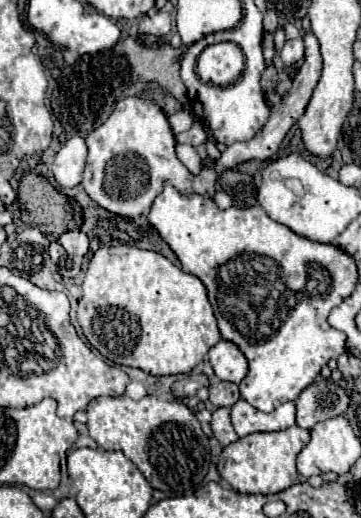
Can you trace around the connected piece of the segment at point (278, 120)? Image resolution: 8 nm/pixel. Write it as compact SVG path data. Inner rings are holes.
M306 32L304 34L304 64L300 66L300 72L296 74L294 82L292 82L292 88L290 92L282 98L280 104L272 106L272 114L270 114L270 120L266 122L266 126L248 142L234 142L232 146L228 146L224 152L222 152L220 158L208 166L208 168L202 168L202 172L198 176L194 176L194 192L200 194L200 196L206 196L206 198L212 198L214 192L216 192L216 180L218 180L218 174L224 172L224 170L232 169L242 162L248 160L268 160L276 154L280 142L284 140L286 132L292 128L292 124L298 122L298 118L304 114L306 110L306 104L310 102L312 98L312 92L320 80L320 72L322 72L322 58L320 58L320 48L318 48L318 40L312 32Z

